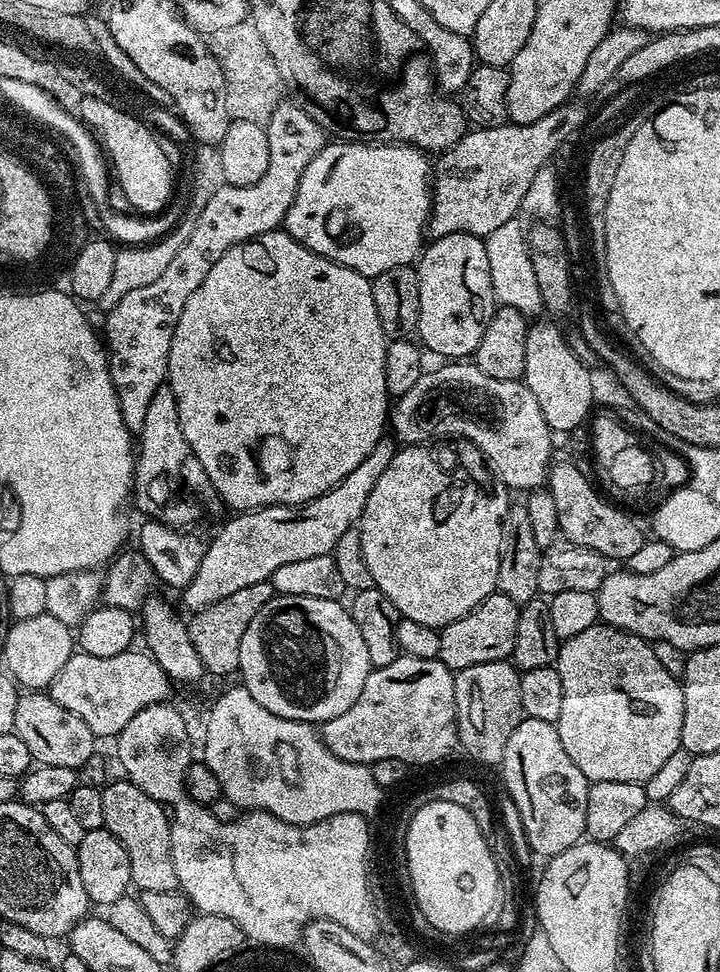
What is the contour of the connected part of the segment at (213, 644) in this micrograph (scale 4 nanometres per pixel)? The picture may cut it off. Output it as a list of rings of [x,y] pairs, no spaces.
[[[267,580],[254,586],[242,586],[235,594],[222,598],[222,602],[214,602],[214,606],[206,606],[206,610],[195,613],[187,621],[190,642],[194,642],[194,650],[198,650],[198,658],[202,658],[205,673],[211,676],[228,676],[240,667],[240,647],[242,634],[246,634],[246,626],[262,610],[266,602],[272,600],[274,593],[272,585]]]

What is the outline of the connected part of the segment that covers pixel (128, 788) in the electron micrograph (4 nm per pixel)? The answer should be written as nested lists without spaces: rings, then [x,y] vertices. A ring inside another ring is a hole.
[[[120,778],[104,784],[102,788],[102,806],[106,813],[104,827],[122,842],[130,857],[132,883],[140,892],[146,890],[177,891],[180,887],[178,874],[174,874],[172,861],[172,822],[165,805],[146,794],[145,790],[131,783],[127,778]]]

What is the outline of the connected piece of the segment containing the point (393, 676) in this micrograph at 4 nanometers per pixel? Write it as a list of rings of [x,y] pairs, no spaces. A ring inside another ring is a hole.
[[[403,654],[396,657],[390,666],[373,668],[366,678],[366,686],[362,686],[362,694],[358,694],[358,702],[346,710],[346,714],[338,714],[338,718],[330,718],[319,729],[320,739],[338,758],[355,764],[371,766],[378,758],[398,758],[404,764],[432,764],[448,755],[452,747],[456,748],[456,703],[454,702],[454,682],[456,677],[452,669],[447,668],[438,658],[414,658]]]

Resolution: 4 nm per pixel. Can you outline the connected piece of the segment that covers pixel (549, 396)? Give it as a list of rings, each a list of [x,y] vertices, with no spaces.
[[[543,319],[529,323],[526,334],[526,366],[522,382],[530,390],[530,394],[534,394],[534,399],[542,410],[542,418],[546,418],[553,433],[572,432],[584,419],[589,419],[588,411],[593,411],[594,408],[589,370],[567,345],[565,329],[551,319]]]

